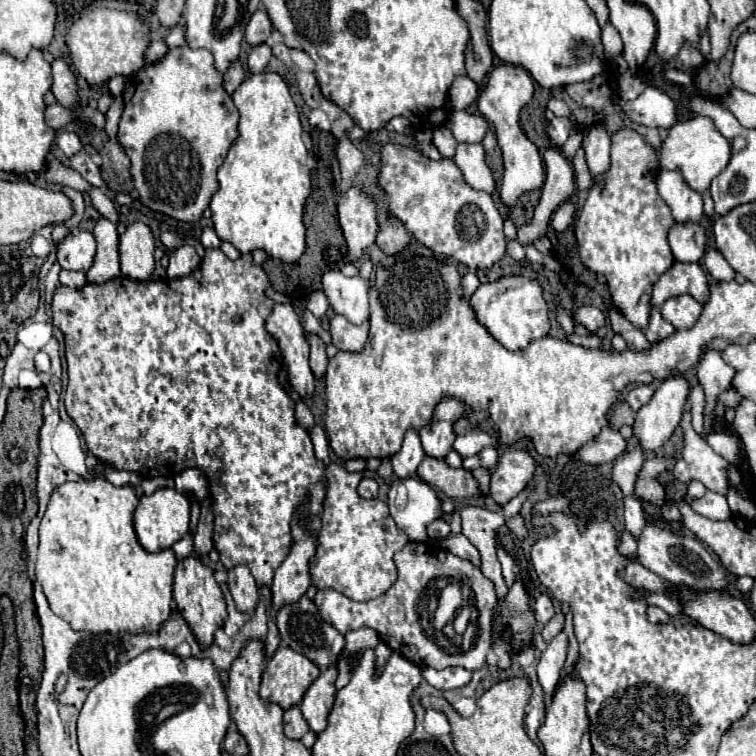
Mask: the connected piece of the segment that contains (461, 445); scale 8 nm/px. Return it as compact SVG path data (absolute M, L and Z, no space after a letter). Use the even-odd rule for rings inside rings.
M474 430L474 432L468 432L468 434L462 434L462 436L456 436L454 440L454 450L466 458L466 456L474 456L478 454L482 448L486 446L498 446L498 440L494 436L490 436L488 432L482 432L482 430Z

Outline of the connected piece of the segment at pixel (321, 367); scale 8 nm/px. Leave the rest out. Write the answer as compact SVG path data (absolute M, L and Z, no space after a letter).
M312 336L310 338L310 368L318 380L326 376L326 366L328 366L326 346L318 336Z

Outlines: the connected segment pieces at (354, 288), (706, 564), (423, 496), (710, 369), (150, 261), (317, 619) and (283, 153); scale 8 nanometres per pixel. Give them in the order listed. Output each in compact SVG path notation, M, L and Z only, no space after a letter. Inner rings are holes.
M328 270L322 276L322 292L332 310L346 316L352 324L368 320L368 284L360 276L344 276L340 270Z
M646 524L638 536L638 562L670 584L686 584L698 590L724 590L726 574L704 544L692 536L680 536L656 524Z
M406 478L402 484L408 488L408 504L404 512L398 512L392 502L392 490L388 494L390 516L398 528L402 528L410 542L426 542L426 528L442 518L442 500L438 492L420 478Z
M708 350L698 364L698 382L704 390L704 416L710 416L718 404L718 396L726 390L732 390L734 368L730 368L722 356L714 350Z
M134 222L120 236L120 264L122 274L132 280L148 280L154 270L154 234L142 224Z
M302 596L294 604L284 604L276 612L276 624L280 630L282 642L286 646L290 646L292 650L308 656L314 664L318 664L320 670L334 664L340 656L340 650L344 648L344 634L338 632L332 624L326 624L326 620L322 620L322 616L318 616L318 608L308 596Z
M276 72L250 74L232 94L232 100L240 112L240 136L232 144L228 158L218 170L220 188L210 202L214 230L220 236L220 240L232 242L242 254L262 248L274 258L280 258L284 262L296 262L304 252L306 228L302 222L302 212L306 200L310 198L310 172L306 168L308 150L302 140L298 108L292 100L288 84Z

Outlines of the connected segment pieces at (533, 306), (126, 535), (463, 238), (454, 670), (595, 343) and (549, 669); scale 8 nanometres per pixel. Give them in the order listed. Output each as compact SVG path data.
M522 274L502 276L496 282L480 284L470 304L486 330L508 350L522 350L534 338L542 338L550 332L550 308L544 300L544 288L540 282L528 280Z
M80 478L78 482L64 482L52 492L48 510L40 522L36 580L42 584L52 612L64 618L74 630L156 632L158 626L170 616L176 556L172 548L150 554L140 546L132 526L136 506L138 494L134 486L126 484L116 488L104 478Z
M386 144L378 182L390 194L388 214L396 216L418 242L436 254L454 258L468 268L490 268L506 254L502 216L492 196L470 188L452 158L436 162L414 148Z
M450 666L450 668L444 668L444 670L424 668L422 678L438 690L454 690L454 688L466 686L472 678L472 672L466 670L466 668L460 668L460 666Z
M574 334L574 336L568 336L568 340L570 342L574 342L574 344L580 344L580 346L584 346L584 348L600 348L602 346L602 338L600 336L578 336L578 334Z
M562 630L542 652L542 658L538 662L538 680L546 692L546 696L554 694L554 688L560 680L562 666L566 662L566 652L568 652L568 636Z

